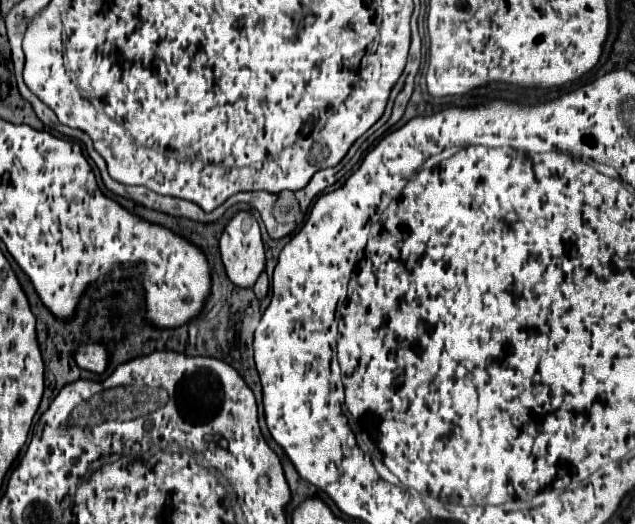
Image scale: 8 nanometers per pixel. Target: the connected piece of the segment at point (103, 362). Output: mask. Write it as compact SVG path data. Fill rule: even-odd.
M87 343L77 349L75 361L81 369L87 369L93 373L103 373L107 367L107 349L97 343Z

